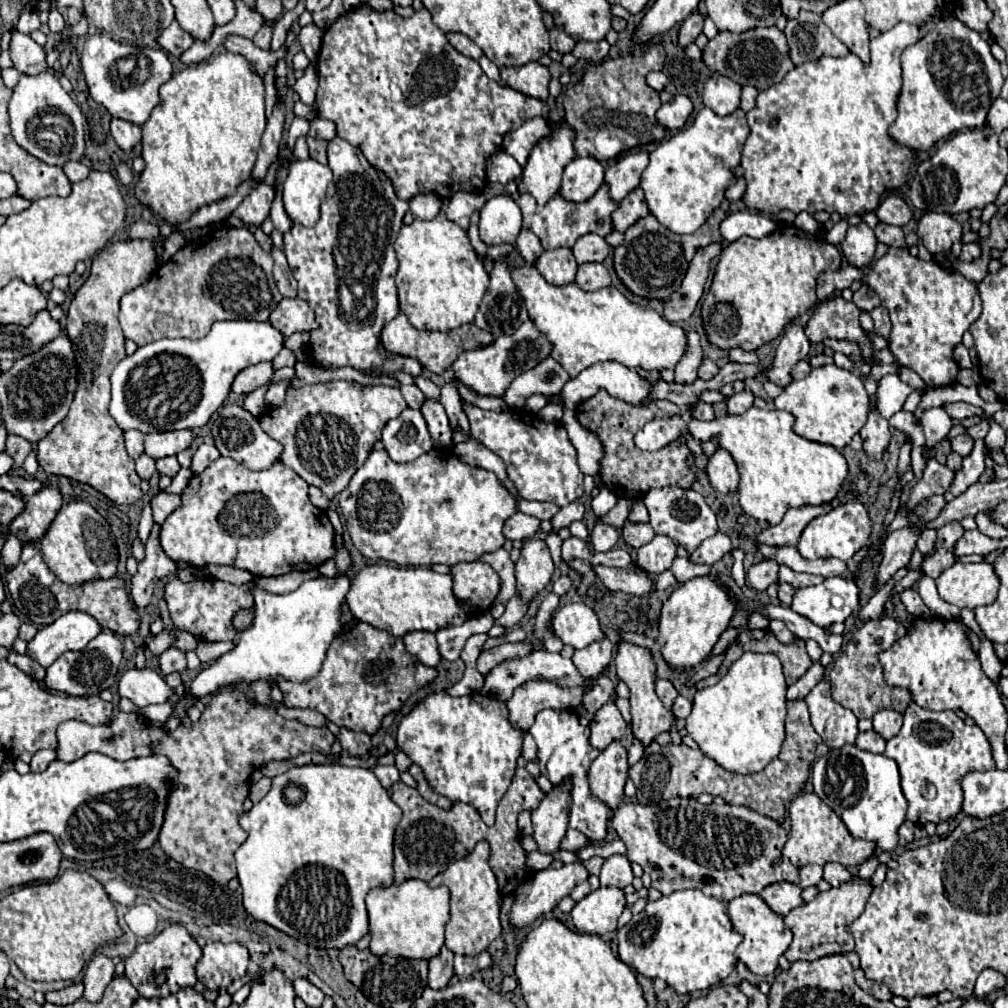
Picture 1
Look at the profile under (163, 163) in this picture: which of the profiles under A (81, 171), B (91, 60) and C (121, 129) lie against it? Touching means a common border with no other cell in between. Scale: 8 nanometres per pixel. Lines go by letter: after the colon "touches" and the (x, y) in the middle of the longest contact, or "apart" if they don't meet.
A: apart
B: touches (159, 100)
C: touches (141, 133)

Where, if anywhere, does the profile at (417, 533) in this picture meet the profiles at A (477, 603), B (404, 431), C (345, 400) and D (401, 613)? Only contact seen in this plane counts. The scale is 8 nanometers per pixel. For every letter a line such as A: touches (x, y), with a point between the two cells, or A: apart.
A: touches (465, 562)
B: touches (408, 461)
C: touches (356, 471)
D: touches (399, 565)

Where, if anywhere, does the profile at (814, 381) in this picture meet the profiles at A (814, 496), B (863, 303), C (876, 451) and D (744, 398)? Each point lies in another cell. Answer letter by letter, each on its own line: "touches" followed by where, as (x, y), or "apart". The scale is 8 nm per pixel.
A: touches (803, 436)
B: apart
C: touches (867, 414)
D: apart

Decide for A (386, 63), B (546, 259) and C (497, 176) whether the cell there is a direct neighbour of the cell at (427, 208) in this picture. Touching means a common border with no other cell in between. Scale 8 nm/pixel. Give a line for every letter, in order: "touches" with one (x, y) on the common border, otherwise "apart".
A: touches (426, 193)
B: apart
C: apart

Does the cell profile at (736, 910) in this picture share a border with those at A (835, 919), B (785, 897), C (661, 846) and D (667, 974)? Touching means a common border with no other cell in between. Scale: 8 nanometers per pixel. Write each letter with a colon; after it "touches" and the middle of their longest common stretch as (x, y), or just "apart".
A: touches (791, 933)
B: touches (770, 907)
C: touches (744, 894)
D: touches (734, 930)

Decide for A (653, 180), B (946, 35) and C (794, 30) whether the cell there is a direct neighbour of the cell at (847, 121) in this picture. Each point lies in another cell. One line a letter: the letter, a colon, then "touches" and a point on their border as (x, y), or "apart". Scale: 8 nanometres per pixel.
A: touches (747, 137)
B: touches (898, 98)
C: touches (823, 56)

